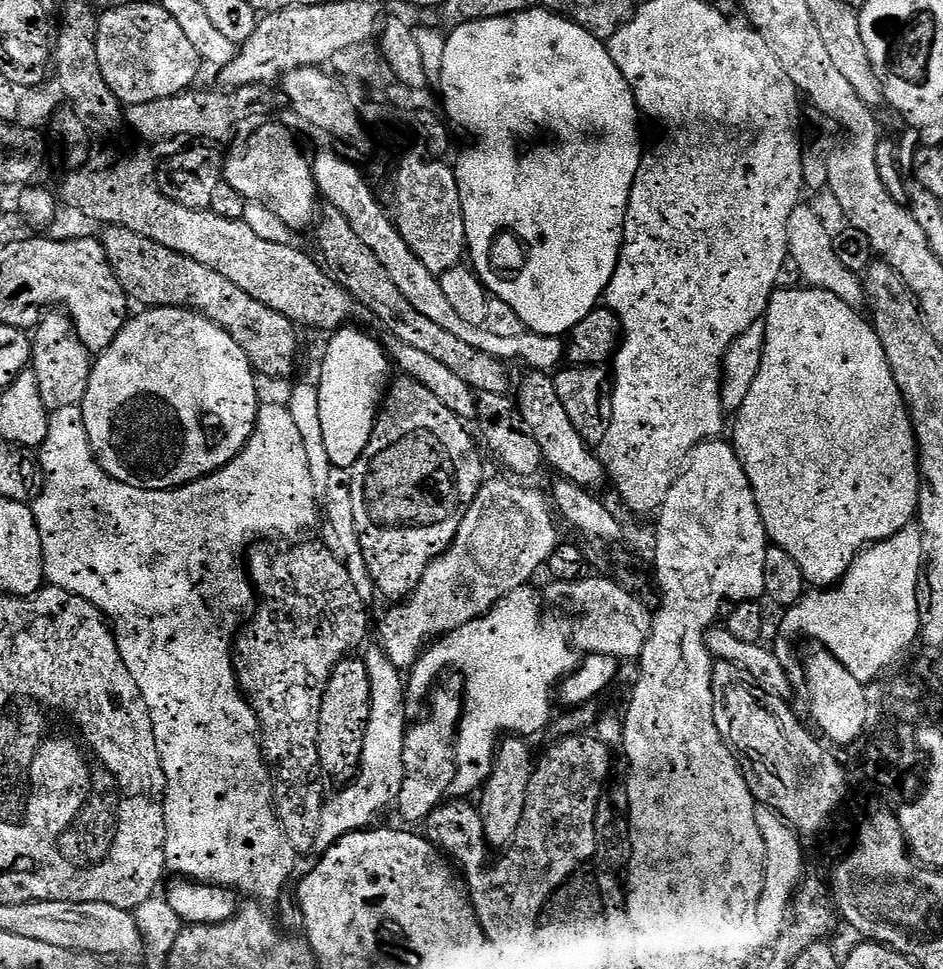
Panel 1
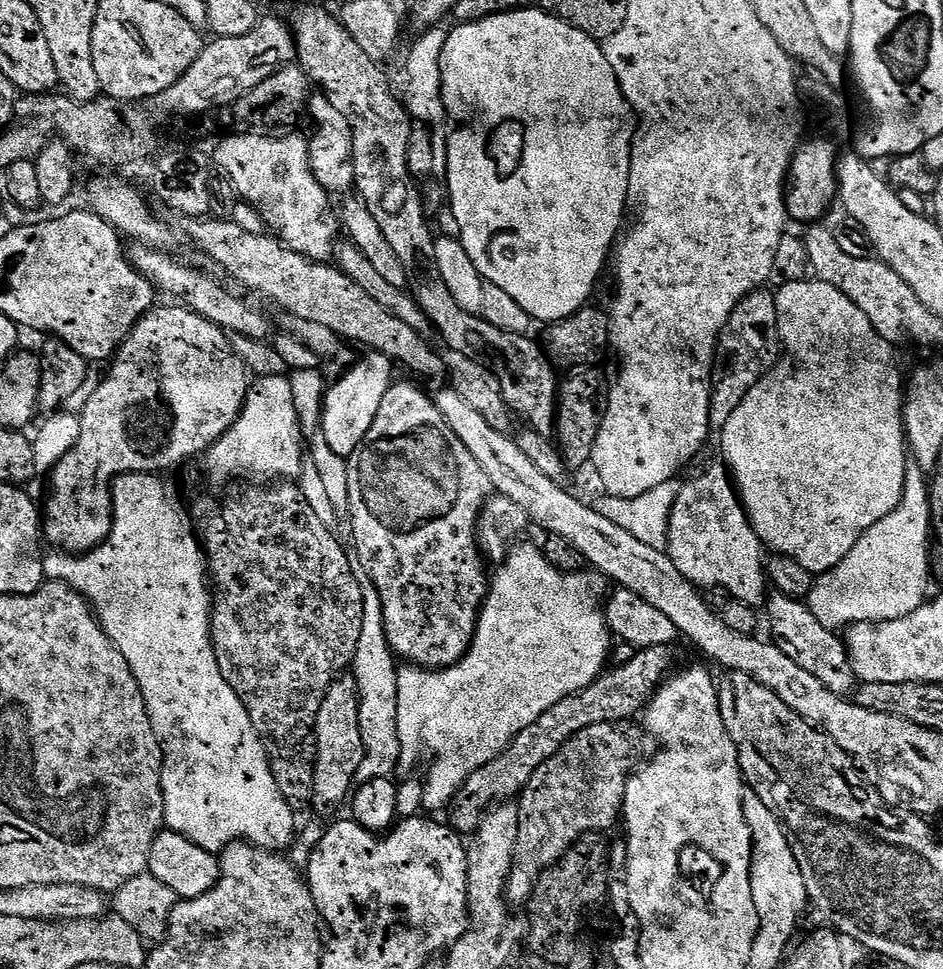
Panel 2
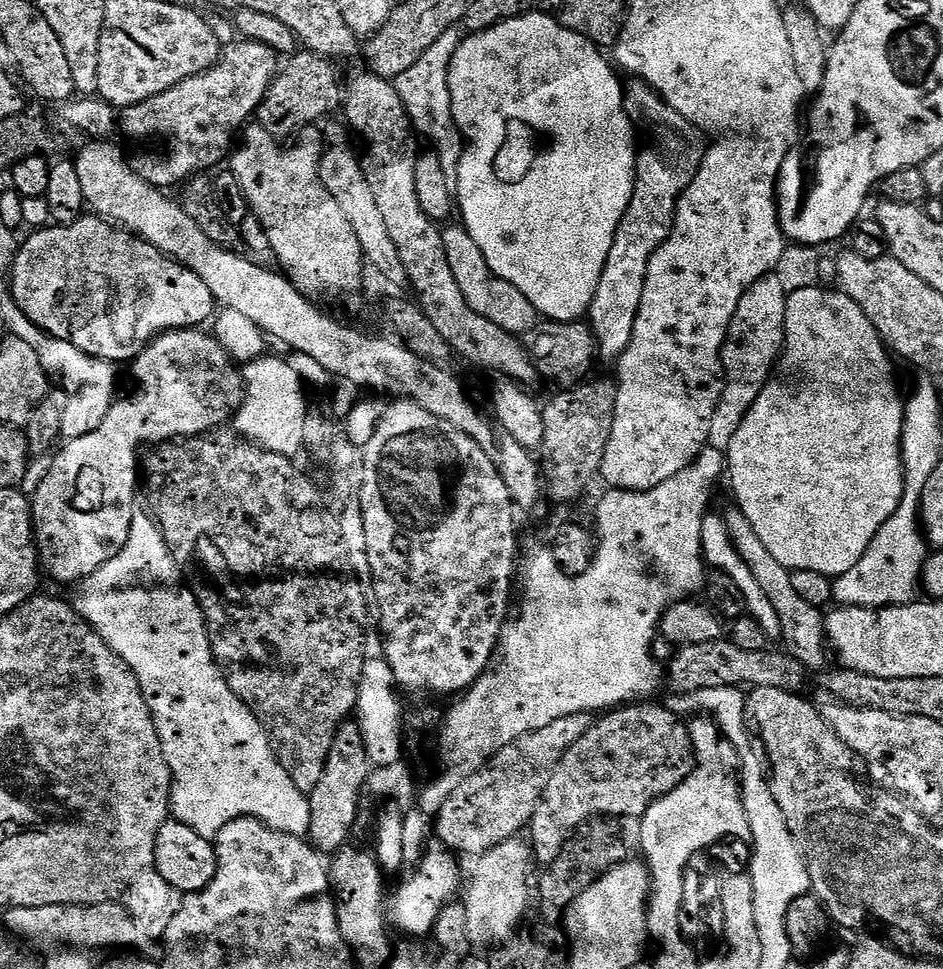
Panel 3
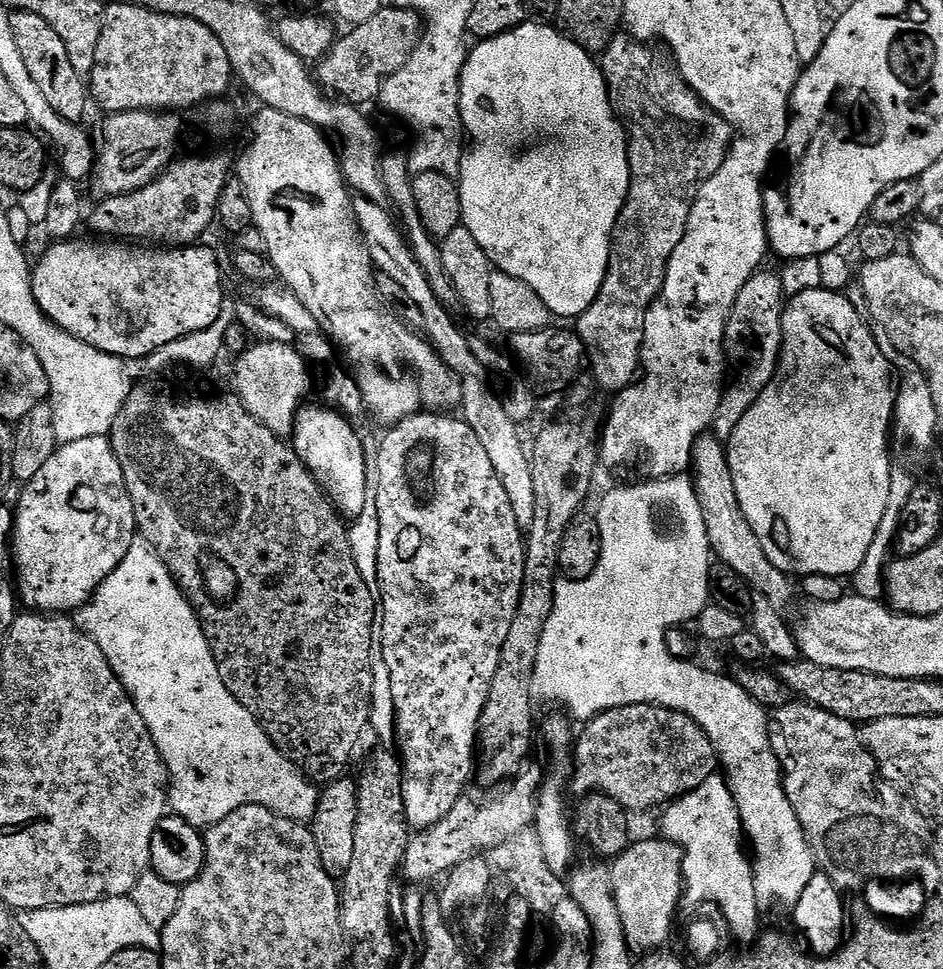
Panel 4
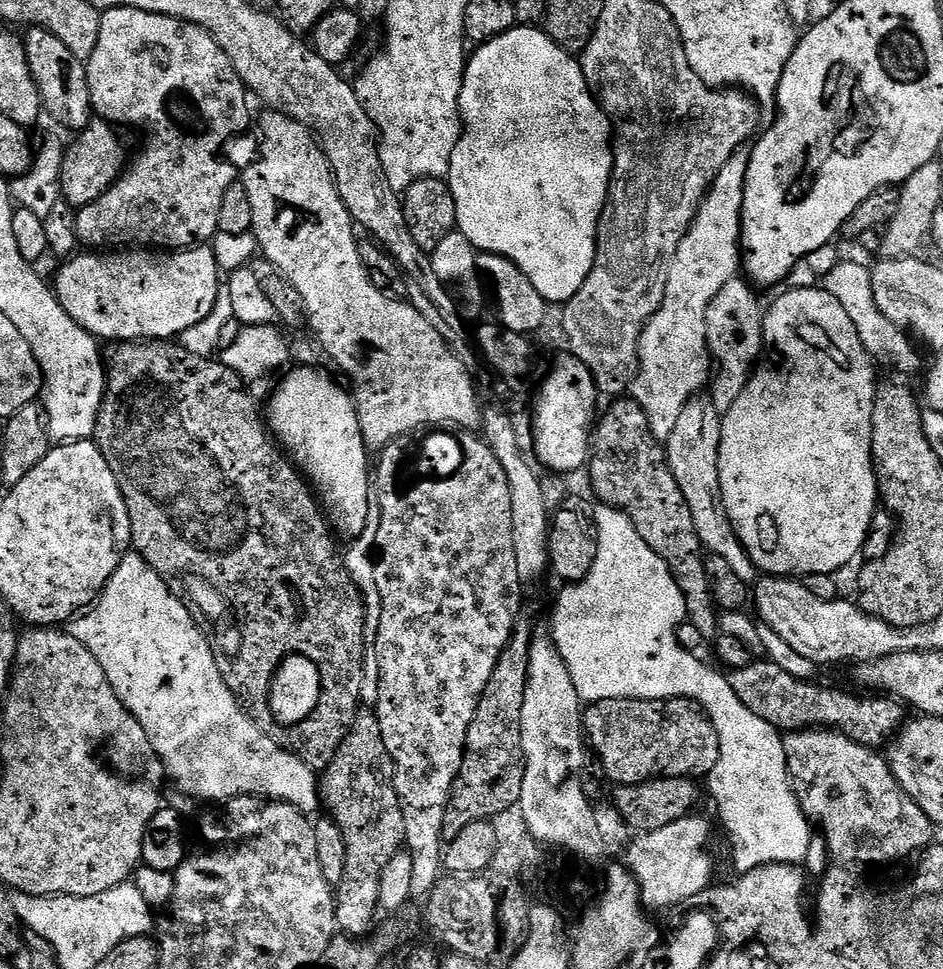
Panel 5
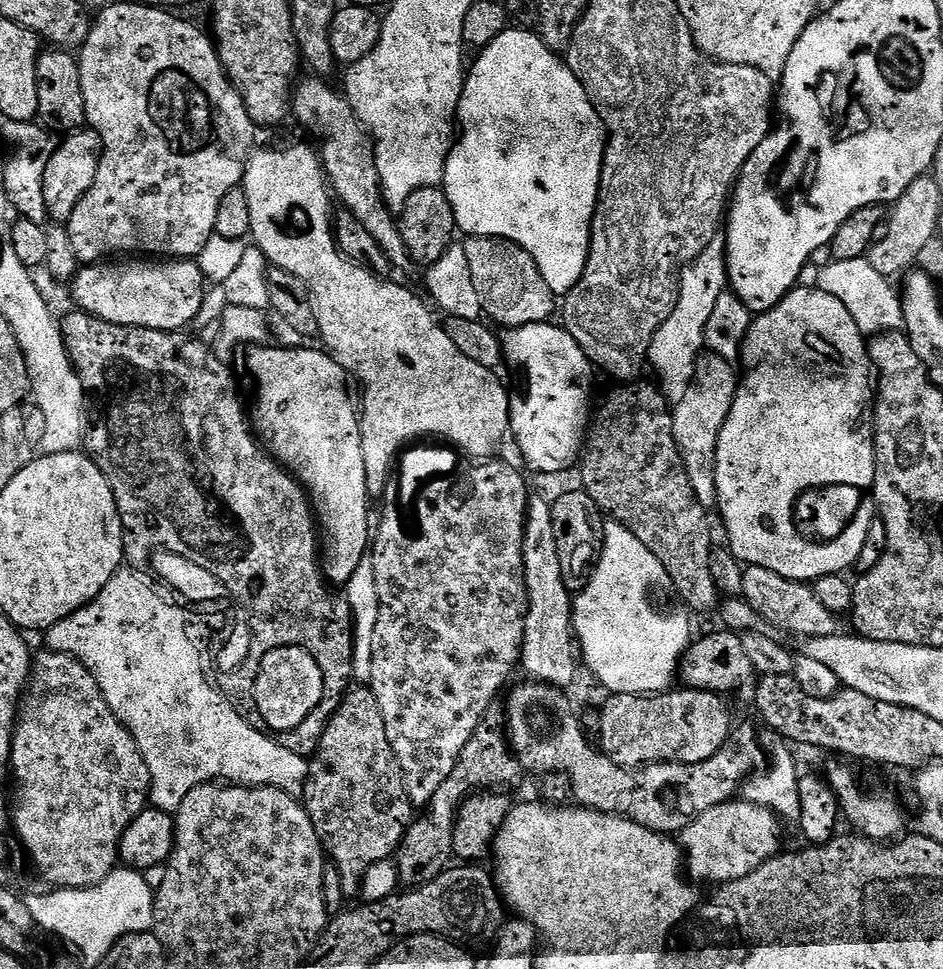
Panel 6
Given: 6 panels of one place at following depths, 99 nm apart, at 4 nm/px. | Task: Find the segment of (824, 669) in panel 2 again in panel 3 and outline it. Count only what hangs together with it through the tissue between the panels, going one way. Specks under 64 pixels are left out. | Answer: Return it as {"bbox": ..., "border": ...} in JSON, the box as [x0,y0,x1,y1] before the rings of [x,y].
{"bbox":[723,506,830,670],"border":[[[735,506],[729,508],[729,512],[723,513],[726,530],[730,530],[730,538],[738,550],[738,554],[742,554],[742,562],[746,562],[746,566],[750,566],[750,574],[754,574],[758,586],[762,586],[766,600],[774,605],[774,610],[778,610],[778,622],[782,622],[780,631],[782,640],[789,644],[787,647],[805,667],[811,668],[812,666],[816,668],[815,670],[827,669],[830,664],[828,661],[830,652],[826,647],[824,634],[825,613],[819,608],[810,606],[810,602],[806,602],[797,594],[794,585],[790,583],[792,572],[786,566],[782,566],[782,562],[777,562],[770,554],[770,550],[766,550],[766,546],[762,546],[758,534],[754,534],[754,526],[750,526],[750,522],[746,522],[746,514],[742,514],[740,509]]]}

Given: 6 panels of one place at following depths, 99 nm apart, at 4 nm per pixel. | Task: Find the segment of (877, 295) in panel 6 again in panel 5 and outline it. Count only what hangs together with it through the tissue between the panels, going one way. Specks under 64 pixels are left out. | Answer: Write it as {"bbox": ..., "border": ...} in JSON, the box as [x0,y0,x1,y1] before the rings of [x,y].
{"bbox":[822,260,923,376],"border":[[[842,260],[832,272],[823,277],[822,286],[832,297],[842,302],[843,309],[858,330],[858,338],[875,361],[886,360],[894,365],[898,373],[906,376],[914,376],[920,370],[923,371],[922,358],[914,348],[915,343],[911,337],[903,329],[894,326],[878,308],[874,298],[871,269],[868,266]]]}

